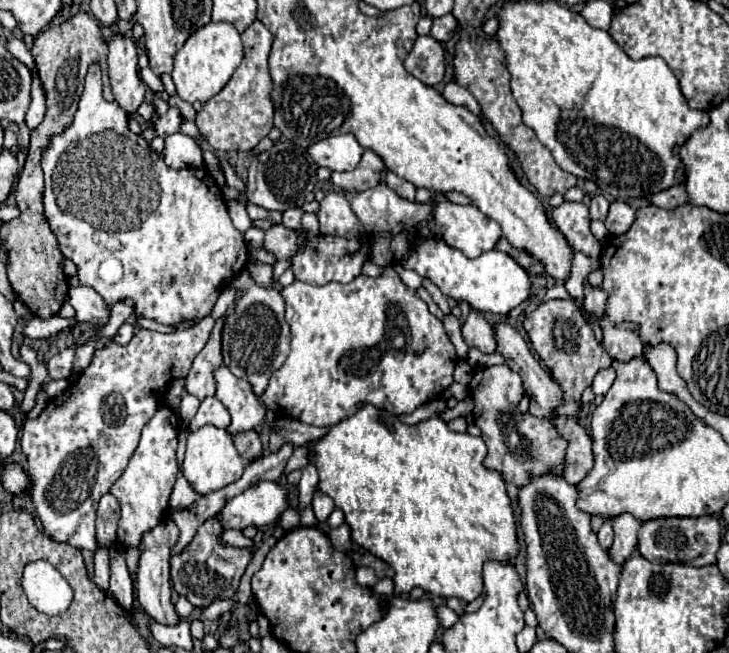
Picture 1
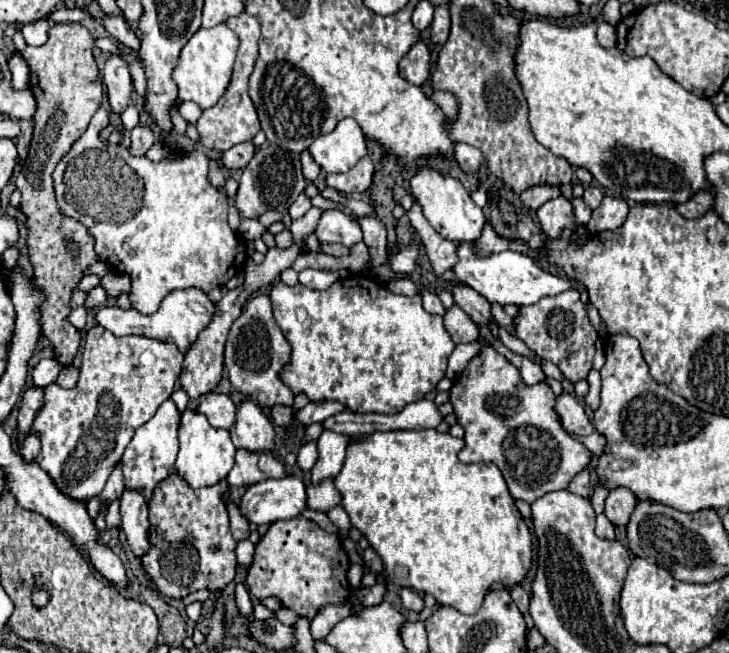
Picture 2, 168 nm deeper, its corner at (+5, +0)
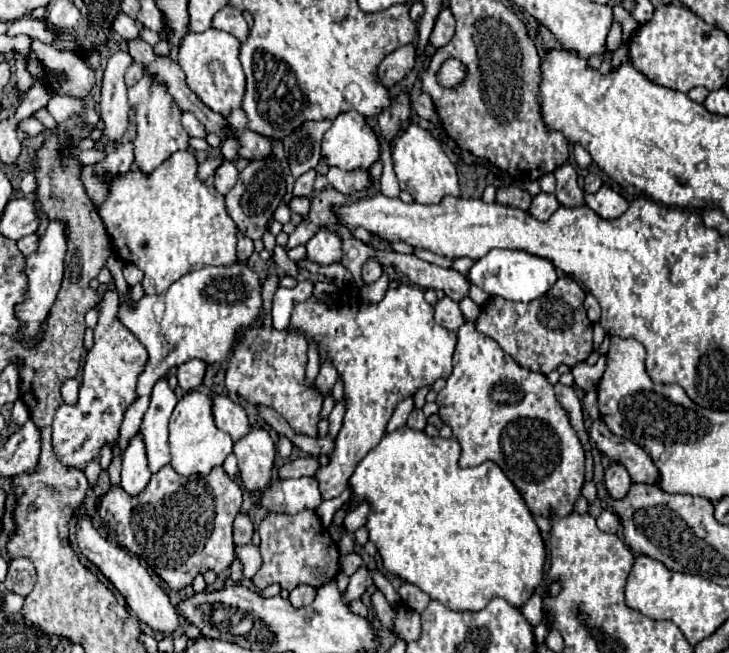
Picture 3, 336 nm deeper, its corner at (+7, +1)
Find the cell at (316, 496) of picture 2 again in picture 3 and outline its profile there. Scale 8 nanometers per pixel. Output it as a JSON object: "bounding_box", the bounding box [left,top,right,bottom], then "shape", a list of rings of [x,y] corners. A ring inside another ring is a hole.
{"bounding_box":[290,284,456,500],"shape":[[[410,284],[388,288],[382,302],[372,306],[364,306],[354,294],[344,296],[336,308],[310,298],[296,304],[290,328],[300,328],[308,340],[320,342],[320,358],[332,358],[344,380],[348,408],[340,436],[328,454],[328,466],[320,466],[316,472],[322,498],[328,500],[342,494],[360,458],[380,442],[394,406],[420,386],[432,386],[438,378],[452,374],[456,332],[434,322],[434,308],[424,300],[424,290]],[[362,434],[364,440],[348,440]]]}

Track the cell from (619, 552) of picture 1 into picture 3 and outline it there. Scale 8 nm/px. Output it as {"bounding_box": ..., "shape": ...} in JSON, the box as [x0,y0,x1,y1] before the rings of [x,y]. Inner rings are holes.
{"bounding_box":[604,462,632,498],"shape":[[[612,462],[608,468],[606,468],[606,474],[604,474],[604,484],[606,484],[606,490],[610,496],[614,498],[624,498],[632,480],[624,468],[624,464],[618,464],[618,462]]]}

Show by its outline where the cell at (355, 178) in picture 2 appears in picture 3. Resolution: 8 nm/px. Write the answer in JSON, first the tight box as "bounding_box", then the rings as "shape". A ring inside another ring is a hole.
{"bounding_box":[328,168,372,194],"shape":[[[330,168],[328,170],[328,182],[334,190],[342,192],[342,194],[352,194],[352,192],[362,192],[366,188],[372,186],[372,178],[368,172],[364,170],[352,170],[352,172],[344,172],[340,168]]]}

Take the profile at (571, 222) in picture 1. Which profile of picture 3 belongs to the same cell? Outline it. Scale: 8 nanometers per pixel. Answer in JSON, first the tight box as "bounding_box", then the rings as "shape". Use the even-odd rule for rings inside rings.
{"bounding_box":[528,192,560,220],"shape":[[[540,192],[540,194],[536,194],[536,196],[532,198],[532,206],[530,206],[528,212],[530,212],[534,218],[538,218],[538,220],[548,220],[558,206],[560,206],[560,204],[558,204],[558,200],[556,200],[554,194]]]}

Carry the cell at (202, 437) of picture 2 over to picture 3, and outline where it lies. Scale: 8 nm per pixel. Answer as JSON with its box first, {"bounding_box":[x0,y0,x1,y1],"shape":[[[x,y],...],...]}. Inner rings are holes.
{"bounding_box":[170,390,232,476],"shape":[[[192,390],[186,392],[172,416],[170,416],[170,450],[172,450],[172,468],[182,474],[182,476],[190,476],[190,474],[210,474],[210,470],[214,466],[220,466],[226,456],[232,452],[232,440],[228,438],[228,434],[224,434],[222,430],[216,428],[214,418],[212,418],[212,398]]]}

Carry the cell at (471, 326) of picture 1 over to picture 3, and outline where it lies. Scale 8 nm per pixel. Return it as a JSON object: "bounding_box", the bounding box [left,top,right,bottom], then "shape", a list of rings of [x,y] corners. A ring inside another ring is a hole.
{"bounding_box":[434,296,464,330],"shape":[[[444,296],[434,304],[434,320],[448,330],[458,330],[464,324],[464,316],[458,304],[452,302],[448,296]]]}

